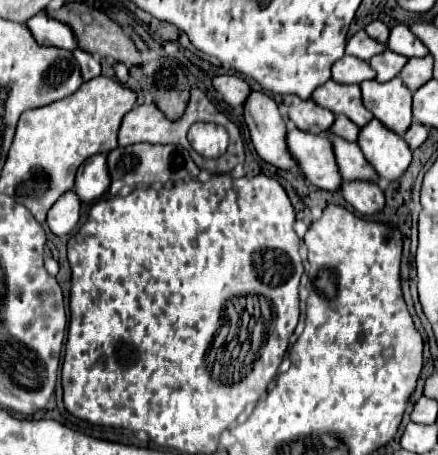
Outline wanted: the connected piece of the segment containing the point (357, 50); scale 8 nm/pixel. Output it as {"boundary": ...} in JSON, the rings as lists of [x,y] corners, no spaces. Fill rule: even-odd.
{"boundary":[[[364,30],[356,32],[348,44],[346,44],[346,54],[350,56],[356,56],[356,58],[362,58],[362,60],[370,60],[374,54],[380,54],[386,46],[380,44],[380,42],[374,42]]]}

